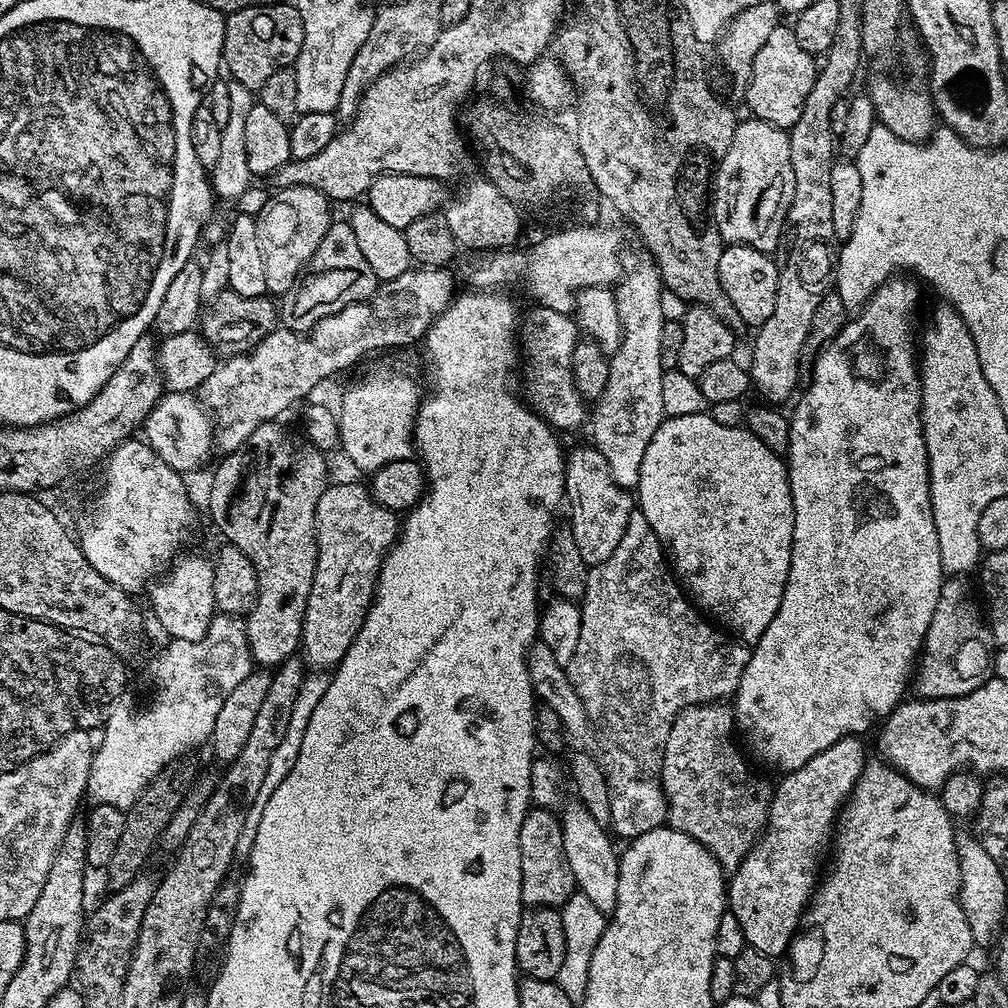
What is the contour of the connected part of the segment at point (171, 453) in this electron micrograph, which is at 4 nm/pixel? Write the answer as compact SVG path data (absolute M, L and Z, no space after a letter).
M168 392L161 396L143 422L142 436L166 466L181 474L202 467L214 452L214 421L209 409L190 392Z

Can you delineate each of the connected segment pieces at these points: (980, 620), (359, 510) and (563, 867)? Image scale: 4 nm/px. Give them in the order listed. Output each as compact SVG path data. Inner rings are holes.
M948 578L941 583L938 602L932 605L932 621L924 634L924 646L914 672L917 697L926 700L954 698L978 690L992 671L994 641L982 608L972 601L963 579Z
M332 482L318 498L316 565L300 631L302 659L309 669L335 669L350 650L376 593L380 565L401 527L397 513L379 504L365 485Z
M529 807L522 818L522 830L518 834L518 846L522 858L522 898L525 905L534 908L560 908L577 891L574 874L563 849L561 817L555 811Z

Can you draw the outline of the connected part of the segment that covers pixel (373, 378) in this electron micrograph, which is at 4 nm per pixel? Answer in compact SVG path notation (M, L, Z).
M392 370L370 372L352 383L338 407L340 450L365 474L376 472L386 462L409 459L414 452L417 410L422 388L408 376Z

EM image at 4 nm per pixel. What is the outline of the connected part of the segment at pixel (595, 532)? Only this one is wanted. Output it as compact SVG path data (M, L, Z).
M595 446L569 451L564 466L566 504L572 507L570 531L585 565L601 564L614 554L614 546L626 532L626 522L634 511L634 496L627 488L619 488L606 466L606 458Z

